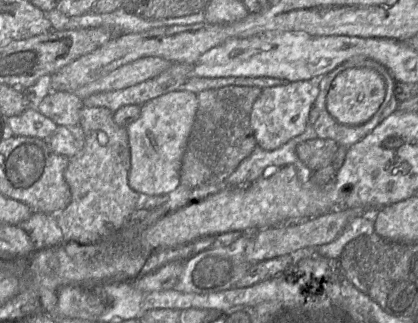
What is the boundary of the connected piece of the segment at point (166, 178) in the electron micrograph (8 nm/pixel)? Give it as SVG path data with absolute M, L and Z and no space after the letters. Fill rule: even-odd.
M173 91L141 105L140 117L126 127L130 146L131 166L128 184L145 195L167 195L180 184L182 157L197 111L197 94Z

